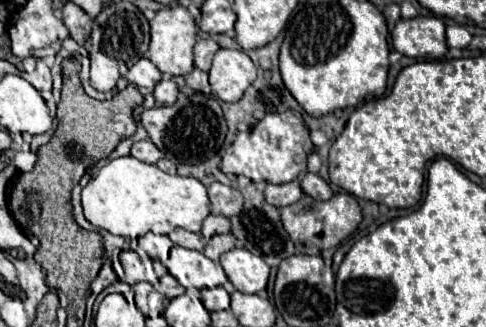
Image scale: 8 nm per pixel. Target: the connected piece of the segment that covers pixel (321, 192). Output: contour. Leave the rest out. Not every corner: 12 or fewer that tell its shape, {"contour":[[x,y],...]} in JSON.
{"contour":[[311,172],[301,176],[301,188],[315,200],[333,196],[329,184]]}

